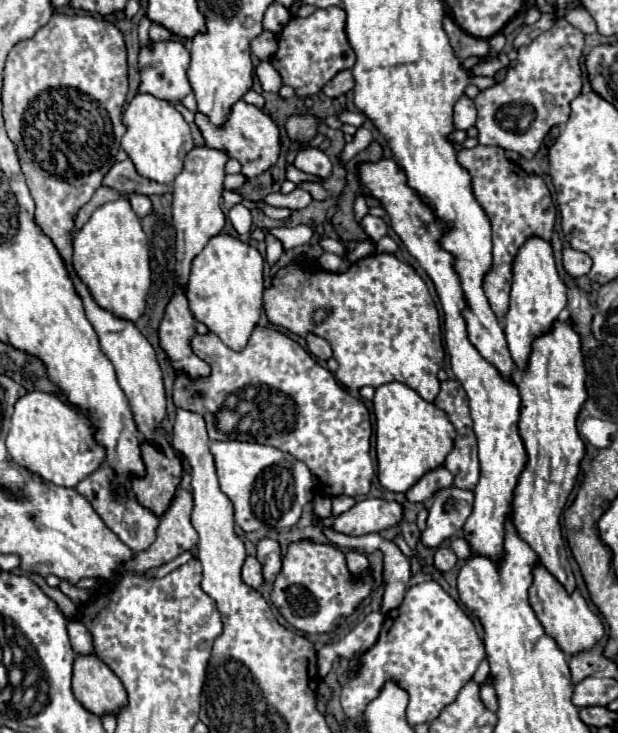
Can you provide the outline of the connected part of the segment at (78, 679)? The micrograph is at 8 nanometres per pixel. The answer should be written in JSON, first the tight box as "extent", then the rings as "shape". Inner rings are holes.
{"extent":[73,654,127,716],"shape":[[[95,654],[75,658],[73,694],[95,716],[119,714],[119,708],[127,704],[121,680]]]}

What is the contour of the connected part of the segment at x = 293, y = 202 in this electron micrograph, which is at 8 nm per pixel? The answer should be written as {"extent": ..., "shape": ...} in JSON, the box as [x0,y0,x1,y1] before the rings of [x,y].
{"extent":[263,188,311,210],"shape":[[[295,188],[291,194],[267,194],[263,196],[263,200],[271,206],[279,206],[279,208],[291,208],[291,210],[299,210],[299,208],[305,208],[311,204],[311,194],[307,190],[301,190],[301,188]]]}

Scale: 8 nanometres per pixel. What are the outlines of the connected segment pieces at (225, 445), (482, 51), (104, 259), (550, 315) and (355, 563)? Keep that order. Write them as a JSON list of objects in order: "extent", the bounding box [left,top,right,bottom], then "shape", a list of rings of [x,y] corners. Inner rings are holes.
[{"extent":[211,442,313,532],"shape":[[[211,442],[219,486],[235,506],[235,522],[245,532],[283,530],[297,524],[303,508],[313,500],[313,480],[309,468],[291,454],[257,442]]]},{"extent":[443,16,489,60],"shape":[[[449,16],[443,20],[443,28],[451,40],[451,46],[455,50],[455,54],[463,60],[463,58],[469,58],[469,56],[485,56],[489,52],[489,44],[487,40],[479,40],[479,38],[473,38],[471,34],[463,32]]]},{"extent":[73,198,151,322],"shape":[[[121,198],[117,202],[107,202],[101,208],[97,208],[89,222],[79,230],[79,234],[73,238],[73,270],[79,276],[79,280],[89,288],[95,302],[109,310],[113,316],[119,316],[121,320],[137,322],[145,312],[147,294],[151,288],[151,268],[149,268],[149,244],[147,236],[141,228],[141,218],[133,212],[131,204]]]},{"extent":[503,236,567,370],"shape":[[[539,236],[527,238],[527,242],[519,248],[519,252],[513,260],[511,302],[509,302],[509,310],[505,314],[505,322],[503,322],[509,350],[511,350],[515,364],[519,366],[519,370],[525,370],[525,366],[527,366],[531,342],[551,328],[551,324],[557,320],[559,312],[565,308],[565,304],[567,304],[567,288],[557,274],[551,242],[547,242]]]},{"extent":[347,550,369,576],"shape":[[[349,550],[349,552],[347,552],[347,566],[349,566],[349,570],[351,570],[355,576],[359,576],[361,572],[367,570],[369,560],[367,560],[367,556],[365,556],[363,552],[359,552],[359,550]]]}]

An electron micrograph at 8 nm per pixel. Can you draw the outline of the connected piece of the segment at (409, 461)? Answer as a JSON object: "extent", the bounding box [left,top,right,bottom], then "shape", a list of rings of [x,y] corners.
{"extent":[373,382,455,492],"shape":[[[391,382],[375,388],[373,396],[373,412],[375,412],[375,450],[377,450],[377,476],[383,488],[391,492],[407,492],[425,472],[441,466],[445,462],[445,456],[453,448],[455,440],[455,428],[447,420],[447,414],[439,410],[435,404],[425,402],[415,390],[401,382]]]}

